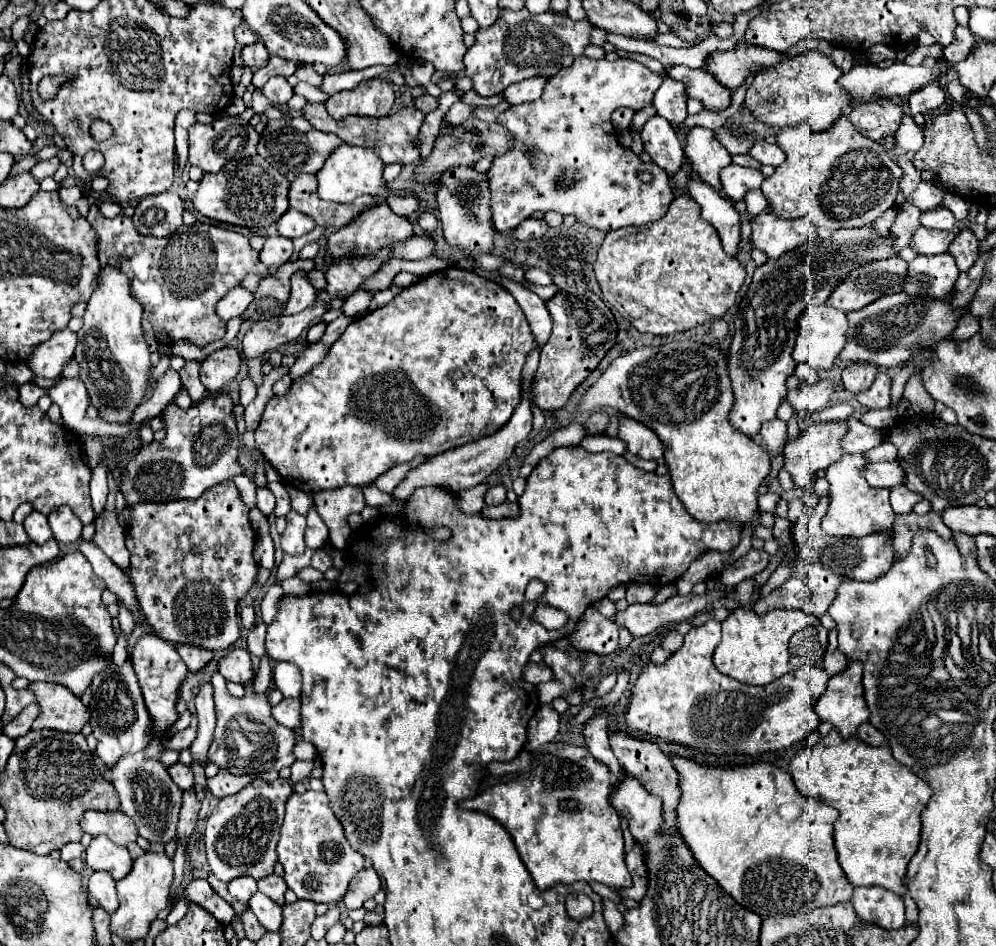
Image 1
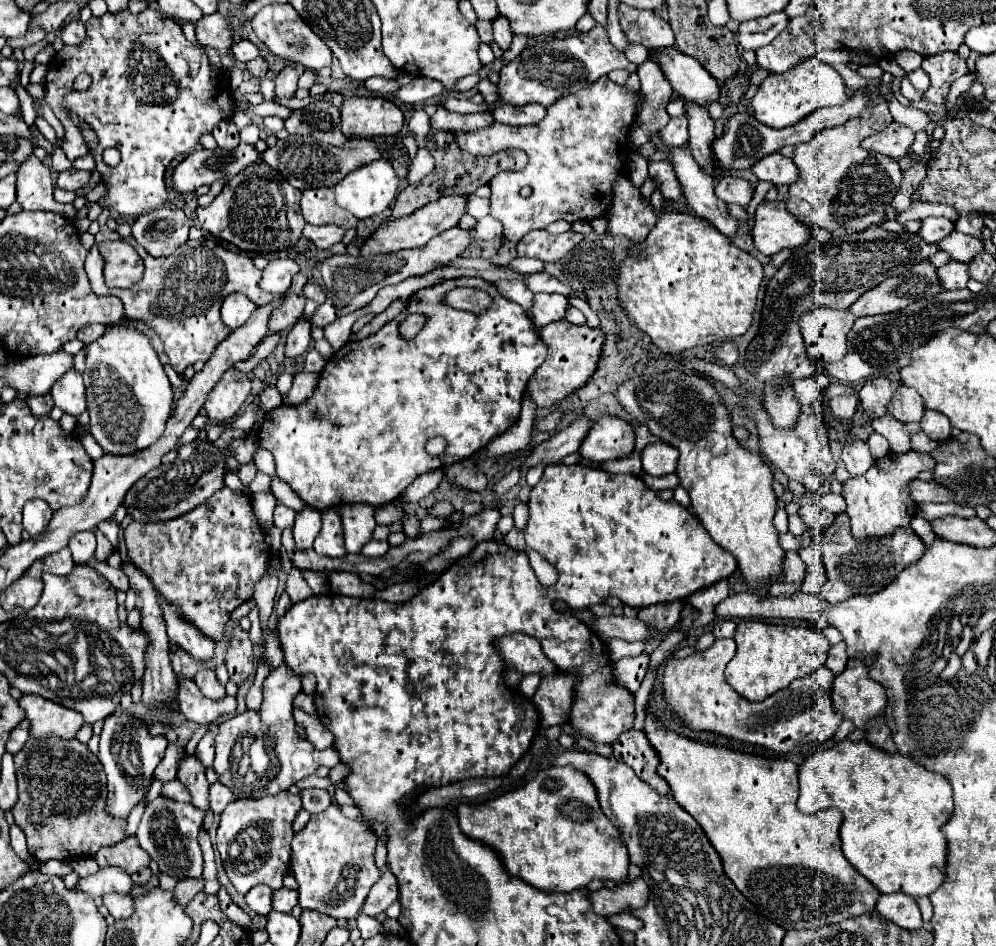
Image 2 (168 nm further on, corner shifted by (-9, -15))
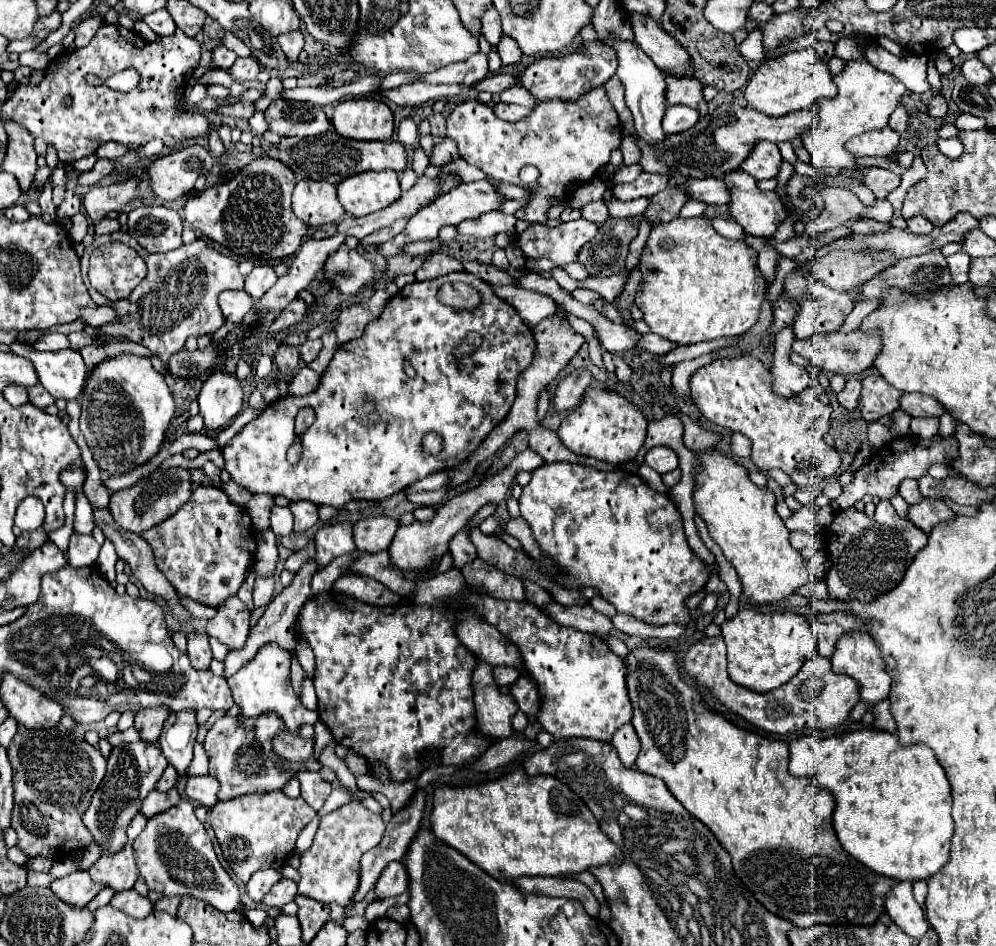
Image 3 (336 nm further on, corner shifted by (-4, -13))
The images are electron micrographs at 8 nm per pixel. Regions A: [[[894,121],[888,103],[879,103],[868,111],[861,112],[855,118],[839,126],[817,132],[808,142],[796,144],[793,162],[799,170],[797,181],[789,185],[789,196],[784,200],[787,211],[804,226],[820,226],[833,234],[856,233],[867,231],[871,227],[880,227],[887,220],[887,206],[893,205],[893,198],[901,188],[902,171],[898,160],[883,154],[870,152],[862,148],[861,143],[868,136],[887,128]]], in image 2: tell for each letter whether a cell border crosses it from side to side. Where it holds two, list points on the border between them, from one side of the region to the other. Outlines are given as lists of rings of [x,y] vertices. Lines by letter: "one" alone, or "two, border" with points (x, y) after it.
A: one

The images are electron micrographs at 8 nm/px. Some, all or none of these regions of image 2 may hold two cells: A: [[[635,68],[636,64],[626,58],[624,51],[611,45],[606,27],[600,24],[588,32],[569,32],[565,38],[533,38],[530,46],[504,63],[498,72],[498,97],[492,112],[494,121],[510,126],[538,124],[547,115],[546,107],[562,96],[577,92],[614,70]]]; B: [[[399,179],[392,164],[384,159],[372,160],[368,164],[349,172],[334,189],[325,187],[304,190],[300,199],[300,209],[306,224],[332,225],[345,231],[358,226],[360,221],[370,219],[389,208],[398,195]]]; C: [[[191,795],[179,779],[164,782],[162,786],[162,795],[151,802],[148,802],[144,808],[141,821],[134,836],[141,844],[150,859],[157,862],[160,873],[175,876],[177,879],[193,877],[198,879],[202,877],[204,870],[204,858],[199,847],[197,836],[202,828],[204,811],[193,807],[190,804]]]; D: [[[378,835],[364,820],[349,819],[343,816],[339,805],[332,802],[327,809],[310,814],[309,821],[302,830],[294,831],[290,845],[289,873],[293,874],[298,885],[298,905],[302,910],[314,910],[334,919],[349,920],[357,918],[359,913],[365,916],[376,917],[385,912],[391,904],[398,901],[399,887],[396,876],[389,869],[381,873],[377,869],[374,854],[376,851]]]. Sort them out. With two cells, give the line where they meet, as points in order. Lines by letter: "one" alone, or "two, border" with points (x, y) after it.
A: two, border (495, 107), (504, 105), (519, 106), (529, 102), (540, 103), (545, 107)
B: two, border (334, 189), (335, 202), (359, 221)
C: two, border (161, 795), (175, 799), (189, 803)
D: two, border (381, 873), (364, 897), (361, 907), (362, 911)

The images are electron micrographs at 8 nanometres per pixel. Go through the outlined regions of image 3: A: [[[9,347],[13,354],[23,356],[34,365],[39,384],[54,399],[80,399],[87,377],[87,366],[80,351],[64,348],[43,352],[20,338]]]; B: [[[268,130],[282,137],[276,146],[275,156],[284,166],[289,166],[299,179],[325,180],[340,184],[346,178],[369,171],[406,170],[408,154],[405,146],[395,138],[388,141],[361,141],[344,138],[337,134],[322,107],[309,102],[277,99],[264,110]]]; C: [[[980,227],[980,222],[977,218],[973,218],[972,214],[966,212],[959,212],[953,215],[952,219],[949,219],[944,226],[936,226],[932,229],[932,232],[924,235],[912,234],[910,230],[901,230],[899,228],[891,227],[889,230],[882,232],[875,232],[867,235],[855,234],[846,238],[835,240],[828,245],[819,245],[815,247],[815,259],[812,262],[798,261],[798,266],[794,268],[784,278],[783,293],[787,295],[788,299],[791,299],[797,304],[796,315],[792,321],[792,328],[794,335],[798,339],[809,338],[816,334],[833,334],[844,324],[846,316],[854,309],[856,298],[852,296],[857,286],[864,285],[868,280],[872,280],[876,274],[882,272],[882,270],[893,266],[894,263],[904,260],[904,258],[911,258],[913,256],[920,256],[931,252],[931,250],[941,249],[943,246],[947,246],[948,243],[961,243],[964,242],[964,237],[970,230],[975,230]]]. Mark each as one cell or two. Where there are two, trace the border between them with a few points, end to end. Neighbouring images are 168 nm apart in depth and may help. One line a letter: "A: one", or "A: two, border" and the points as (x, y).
A: one
B: two, border (331, 126), (316, 135), (282, 137)
C: two, border (797, 267), (806, 268), (831, 288), (851, 294)

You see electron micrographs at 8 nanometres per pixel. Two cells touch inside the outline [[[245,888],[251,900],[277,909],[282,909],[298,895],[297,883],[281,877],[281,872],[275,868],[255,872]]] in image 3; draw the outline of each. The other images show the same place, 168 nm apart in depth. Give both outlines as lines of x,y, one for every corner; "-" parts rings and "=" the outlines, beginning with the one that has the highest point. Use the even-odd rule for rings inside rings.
268,868
255,872
245,883
245,890
251,900
261,902
264,895
270,892
270,889
276,882
280,881
281,872
275,868
=
281,877
280,881
262,898
262,904
265,906
282,909
285,904
292,902
298,895
297,883
292,880

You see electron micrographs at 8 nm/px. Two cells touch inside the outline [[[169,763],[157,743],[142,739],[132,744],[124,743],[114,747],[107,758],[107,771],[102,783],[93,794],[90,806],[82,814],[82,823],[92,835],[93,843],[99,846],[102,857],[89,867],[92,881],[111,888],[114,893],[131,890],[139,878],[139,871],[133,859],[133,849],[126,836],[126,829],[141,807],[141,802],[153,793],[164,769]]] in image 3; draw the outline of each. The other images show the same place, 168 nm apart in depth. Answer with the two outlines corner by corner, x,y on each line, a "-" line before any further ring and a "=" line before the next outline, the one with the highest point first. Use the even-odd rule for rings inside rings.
142,739
132,744
124,743
114,747
107,758
107,771
102,783
93,794
90,806
82,814
82,823
92,835
93,843
99,846
101,855
109,857
129,845
126,829
141,807
141,802
153,793
164,769
169,763
157,743
144,742
=
130,844
124,846
117,854
98,858
87,871
92,881
111,888
114,893
133,889
134,883
139,878

